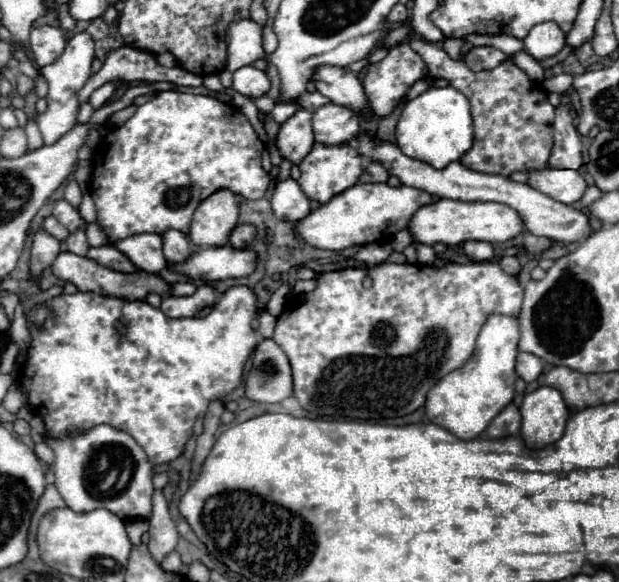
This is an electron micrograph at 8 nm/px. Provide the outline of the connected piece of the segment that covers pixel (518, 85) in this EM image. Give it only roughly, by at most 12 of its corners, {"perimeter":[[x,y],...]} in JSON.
{"perimeter":[[410,35],[432,77],[466,95],[462,165],[512,175],[552,151],[548,93],[512,61],[474,73]]}

